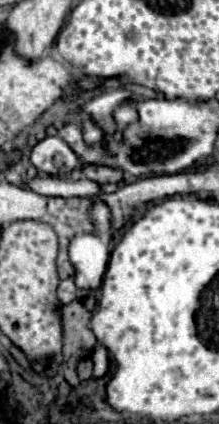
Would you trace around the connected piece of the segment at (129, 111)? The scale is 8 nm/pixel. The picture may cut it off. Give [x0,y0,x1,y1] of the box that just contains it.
[113,99,137,139]

